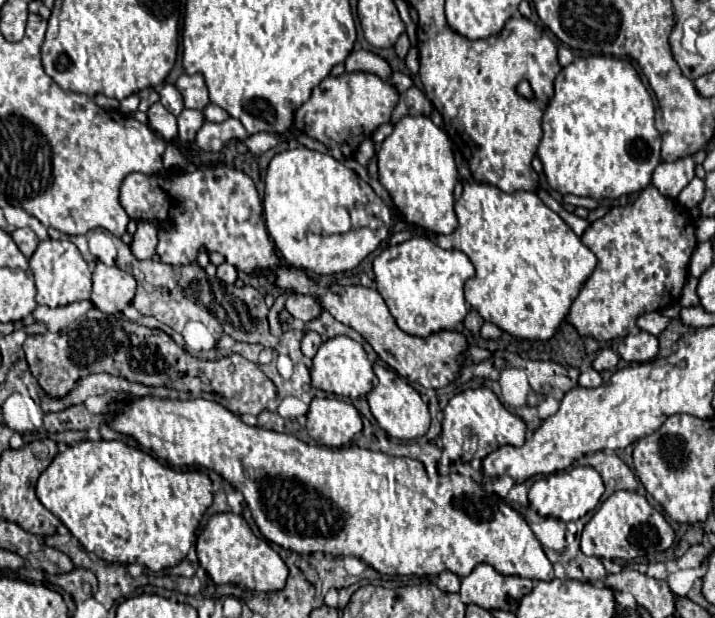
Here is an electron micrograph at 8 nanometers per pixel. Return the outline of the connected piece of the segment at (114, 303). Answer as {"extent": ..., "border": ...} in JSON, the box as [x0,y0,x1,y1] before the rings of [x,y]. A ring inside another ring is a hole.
{"extent":[90,263,136,315],"border":[[[96,263],[96,269],[92,273],[92,295],[90,295],[94,307],[98,307],[102,313],[108,315],[118,313],[126,305],[130,305],[134,293],[136,281],[130,273],[118,267]]]}

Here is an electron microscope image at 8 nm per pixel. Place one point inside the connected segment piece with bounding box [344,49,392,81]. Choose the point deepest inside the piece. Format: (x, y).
(365, 61)

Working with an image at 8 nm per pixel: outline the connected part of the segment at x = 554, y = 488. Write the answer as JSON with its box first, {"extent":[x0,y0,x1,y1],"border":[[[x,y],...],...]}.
{"extent":[528,467,604,523],"border":[[[574,467],[570,471],[560,471],[538,479],[528,491],[528,501],[538,515],[554,517],[564,523],[570,523],[584,517],[588,511],[592,511],[598,505],[602,493],[604,493],[604,483],[598,471],[590,467]]]}

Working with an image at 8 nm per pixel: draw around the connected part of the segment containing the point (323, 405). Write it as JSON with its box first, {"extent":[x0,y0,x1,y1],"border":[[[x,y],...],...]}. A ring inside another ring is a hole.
{"extent":[306,397,362,447],"border":[[[314,397],[306,413],[306,429],[318,445],[342,447],[362,431],[362,421],[354,405],[330,397]]]}

